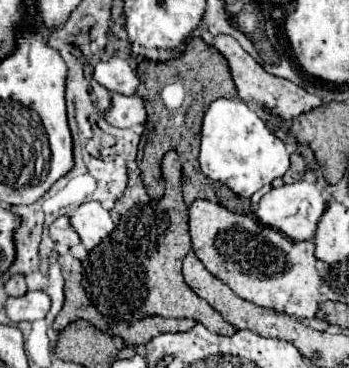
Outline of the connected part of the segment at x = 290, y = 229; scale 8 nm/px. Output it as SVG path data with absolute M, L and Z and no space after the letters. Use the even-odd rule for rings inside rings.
M302 179L302 181L296 181L292 185L282 185L278 189L270 189L260 199L258 209L256 209L256 217L262 223L282 231L284 235L288 235L294 241L306 241L306 239L314 237L318 217L324 213L324 209L326 209L326 197L318 191L316 183Z

